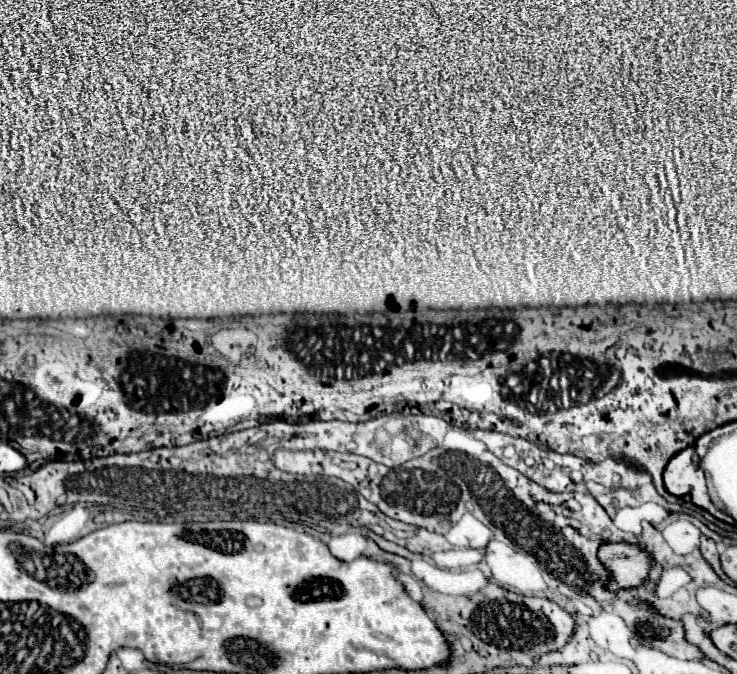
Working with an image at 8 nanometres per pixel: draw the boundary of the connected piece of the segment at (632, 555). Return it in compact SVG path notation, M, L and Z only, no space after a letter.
M616 542L616 544L600 544L600 562L608 572L612 572L612 580L608 580L606 588L610 592L638 588L648 578L654 568L654 558L640 548L638 544Z

